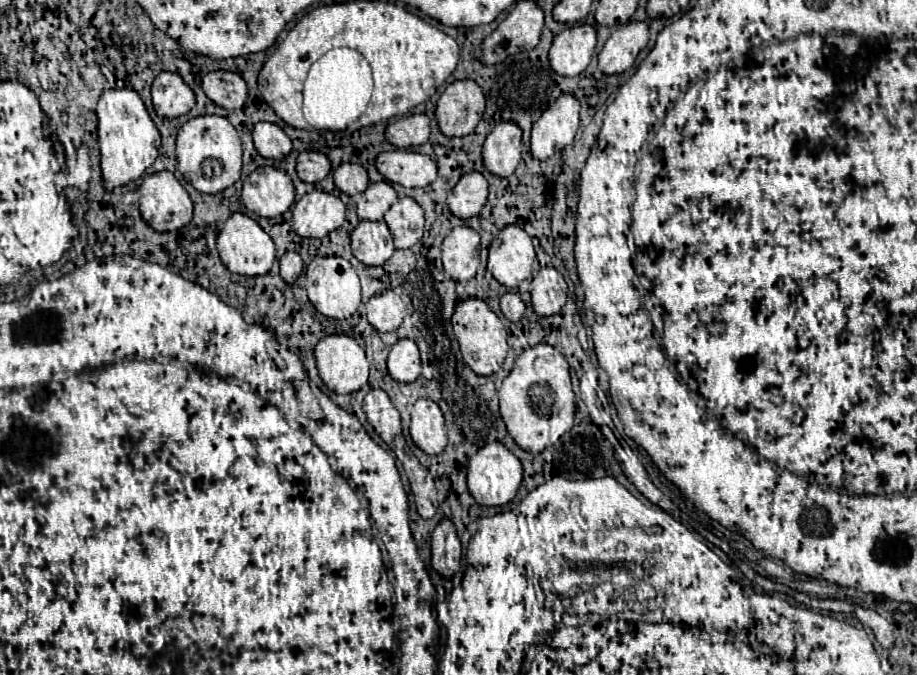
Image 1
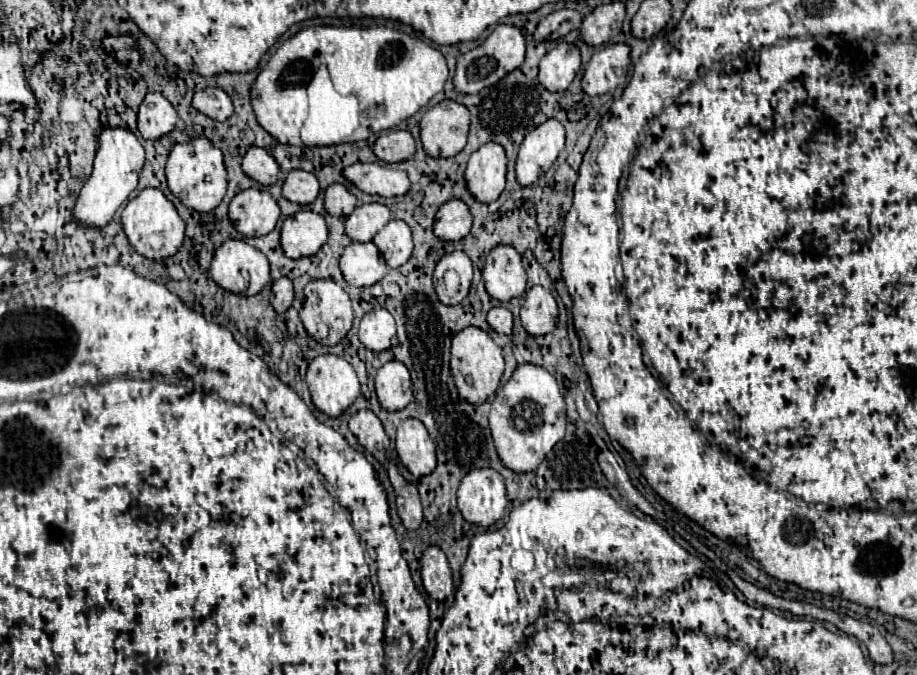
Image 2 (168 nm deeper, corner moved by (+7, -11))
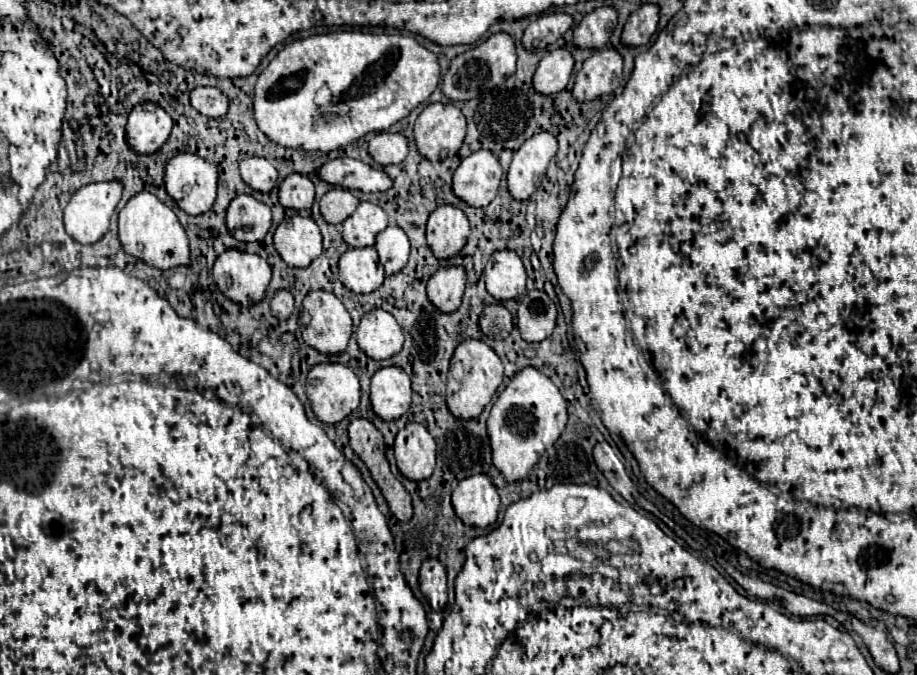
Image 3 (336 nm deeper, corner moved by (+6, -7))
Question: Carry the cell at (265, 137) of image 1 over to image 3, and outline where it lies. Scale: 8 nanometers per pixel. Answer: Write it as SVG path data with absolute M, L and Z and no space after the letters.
M245 158L241 162L241 178L243 182L259 192L269 192L277 184L277 170L265 158Z

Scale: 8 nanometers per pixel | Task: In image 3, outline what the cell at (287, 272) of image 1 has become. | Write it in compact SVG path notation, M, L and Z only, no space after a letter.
M285 290L275 292L275 296L271 300L271 312L279 320L287 320L293 314L293 296L291 296L291 292L285 292Z

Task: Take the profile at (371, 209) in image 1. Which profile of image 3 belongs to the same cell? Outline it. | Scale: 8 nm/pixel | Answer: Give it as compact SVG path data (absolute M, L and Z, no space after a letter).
M359 202L353 216L343 222L343 240L349 248L373 246L379 232L387 228L387 214L381 206Z

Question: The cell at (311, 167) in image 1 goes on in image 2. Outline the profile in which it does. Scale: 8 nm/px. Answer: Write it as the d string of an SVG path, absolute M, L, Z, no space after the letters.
M292 170L282 186L282 196L296 204L310 204L316 200L320 190L318 178L312 172L304 170Z

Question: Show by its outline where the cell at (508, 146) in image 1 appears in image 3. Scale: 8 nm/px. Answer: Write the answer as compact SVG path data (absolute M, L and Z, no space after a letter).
M477 150L463 158L453 174L453 194L469 206L487 206L495 196L501 182L501 166L493 152Z

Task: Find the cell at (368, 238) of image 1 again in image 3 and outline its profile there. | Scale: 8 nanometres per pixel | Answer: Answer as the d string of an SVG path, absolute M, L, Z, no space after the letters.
M349 248L339 260L339 280L355 294L369 294L383 284L385 270L381 268L377 250Z

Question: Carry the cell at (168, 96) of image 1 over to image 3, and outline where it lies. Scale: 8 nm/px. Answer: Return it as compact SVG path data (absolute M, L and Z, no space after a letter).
M143 102L135 106L129 114L125 138L135 154L155 154L167 142L171 126L173 120L161 106L153 102Z

